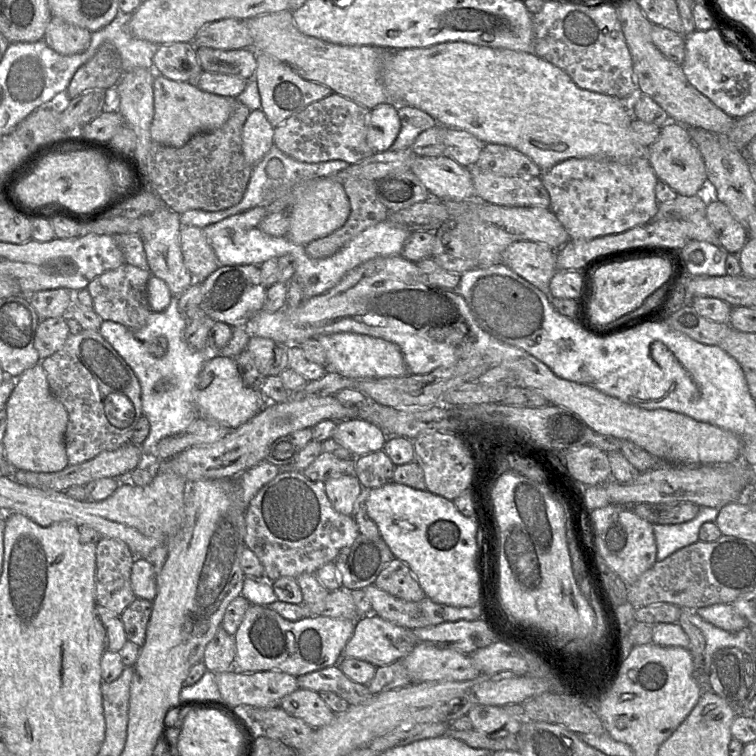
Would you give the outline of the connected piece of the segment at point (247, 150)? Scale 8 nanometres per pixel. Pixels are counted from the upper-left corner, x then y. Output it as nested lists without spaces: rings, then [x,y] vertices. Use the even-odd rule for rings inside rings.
[[[262,110],[249,113],[242,130],[242,150],[247,163],[254,167],[274,143],[274,128]]]

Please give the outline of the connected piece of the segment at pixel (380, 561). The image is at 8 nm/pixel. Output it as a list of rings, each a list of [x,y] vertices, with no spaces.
[[[359,534],[350,546],[340,550],[334,563],[341,577],[342,588],[355,590],[373,584],[394,558],[381,536]]]

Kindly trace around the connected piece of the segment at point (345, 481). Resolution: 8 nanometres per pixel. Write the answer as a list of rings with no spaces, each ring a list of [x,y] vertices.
[[[355,475],[330,478],[325,482],[326,494],[334,509],[344,515],[352,515],[355,501],[362,486]]]

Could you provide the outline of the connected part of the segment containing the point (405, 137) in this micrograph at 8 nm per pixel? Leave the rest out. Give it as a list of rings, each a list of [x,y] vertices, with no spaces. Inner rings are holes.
[[[397,104],[397,108],[401,128],[391,150],[410,150],[411,145],[421,132],[438,124],[431,115],[413,106]]]

